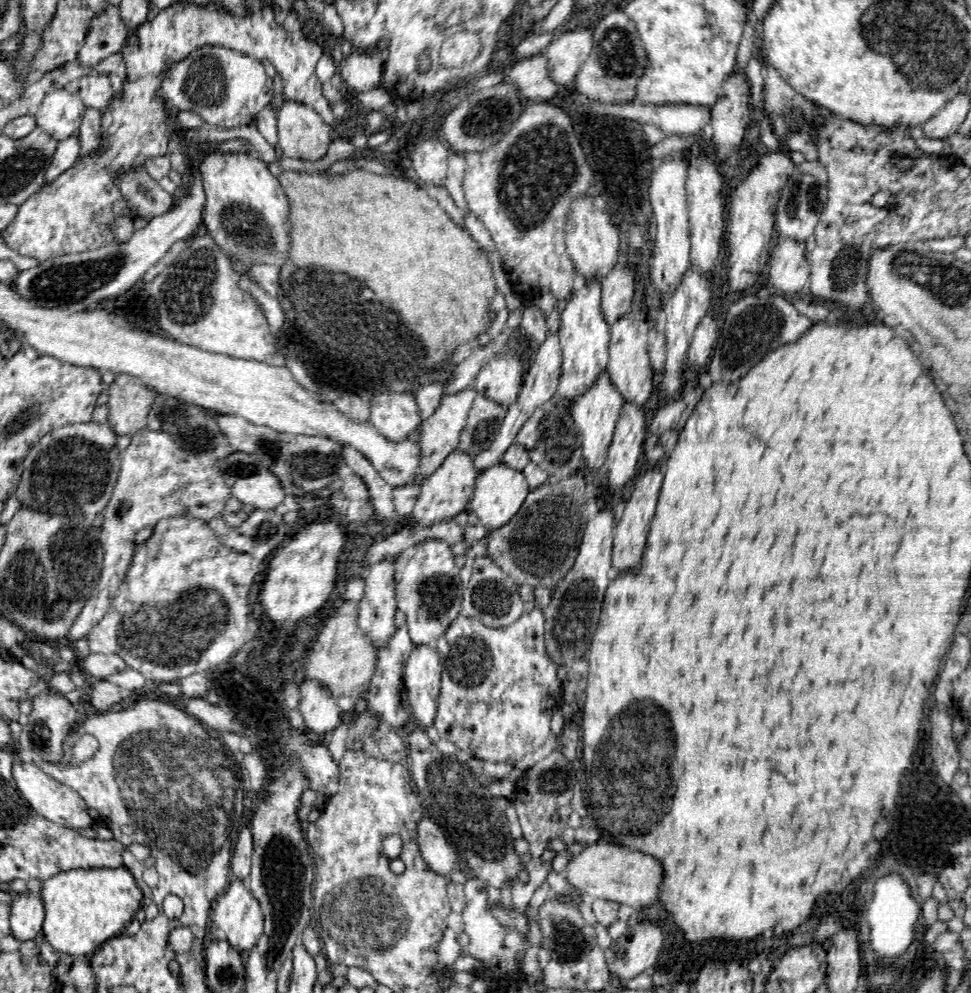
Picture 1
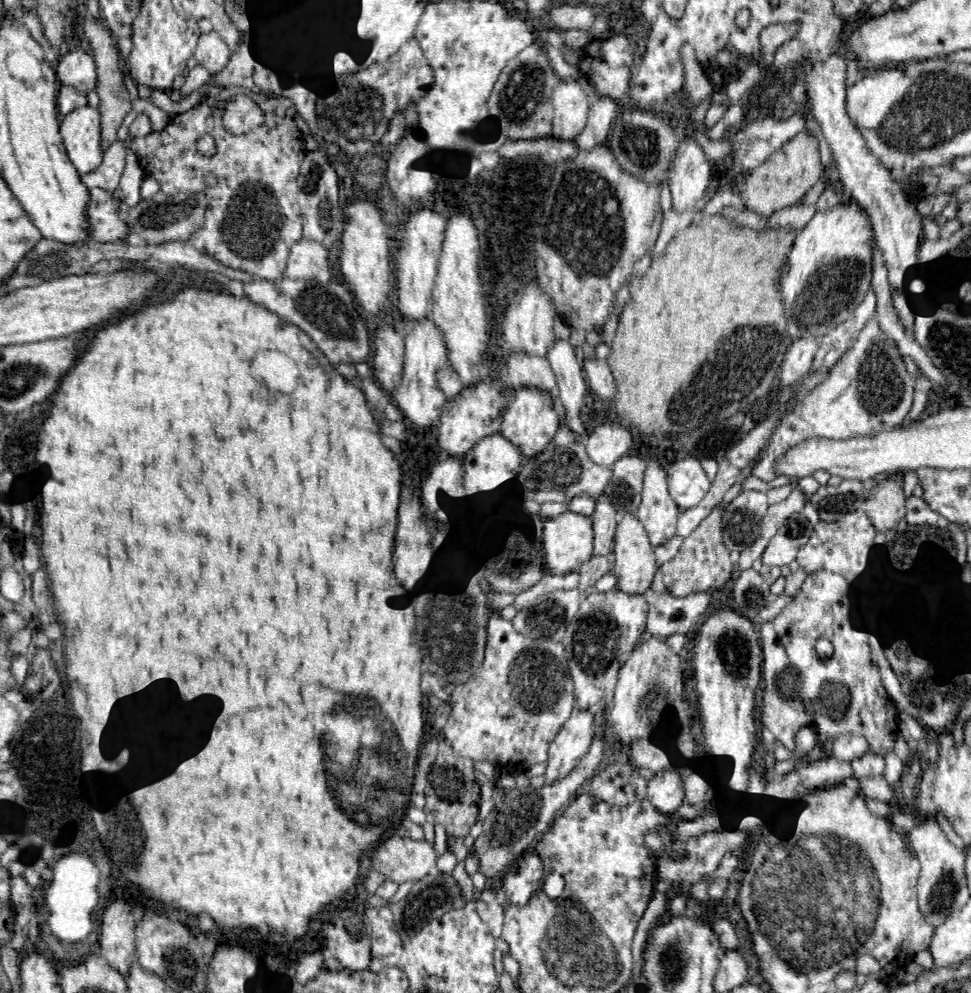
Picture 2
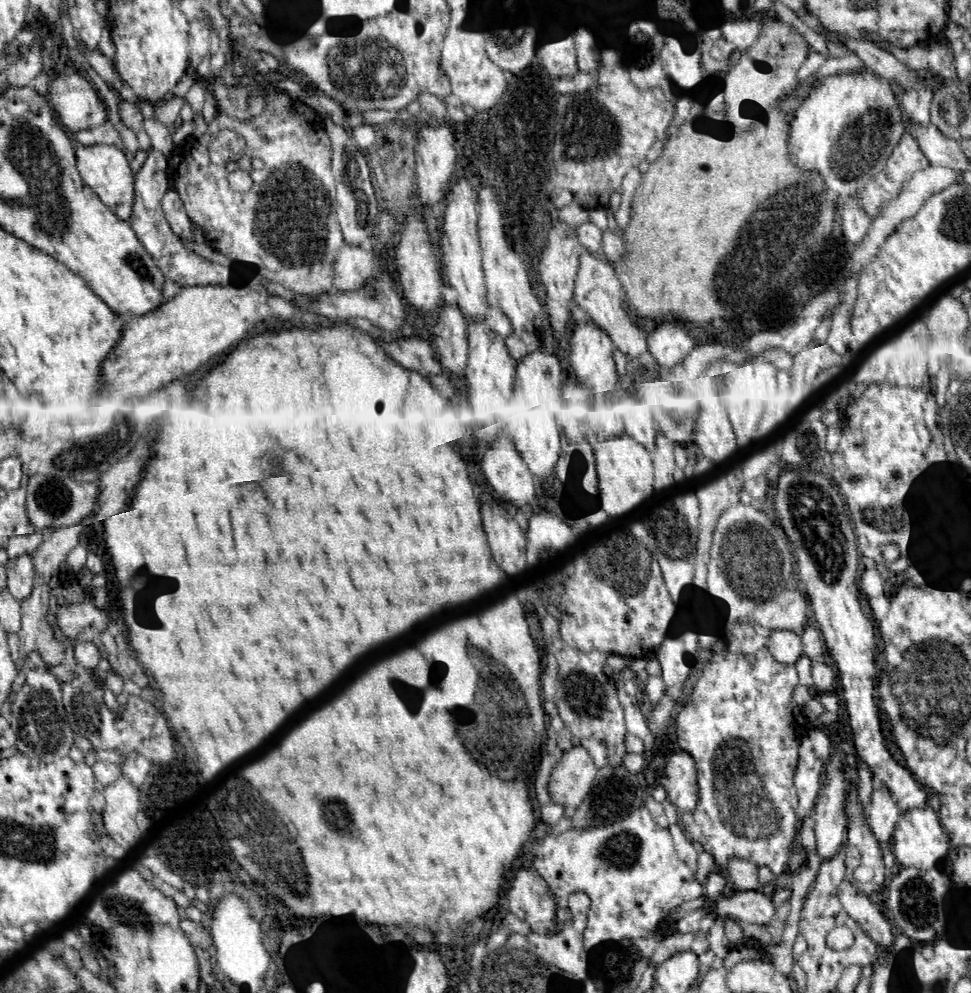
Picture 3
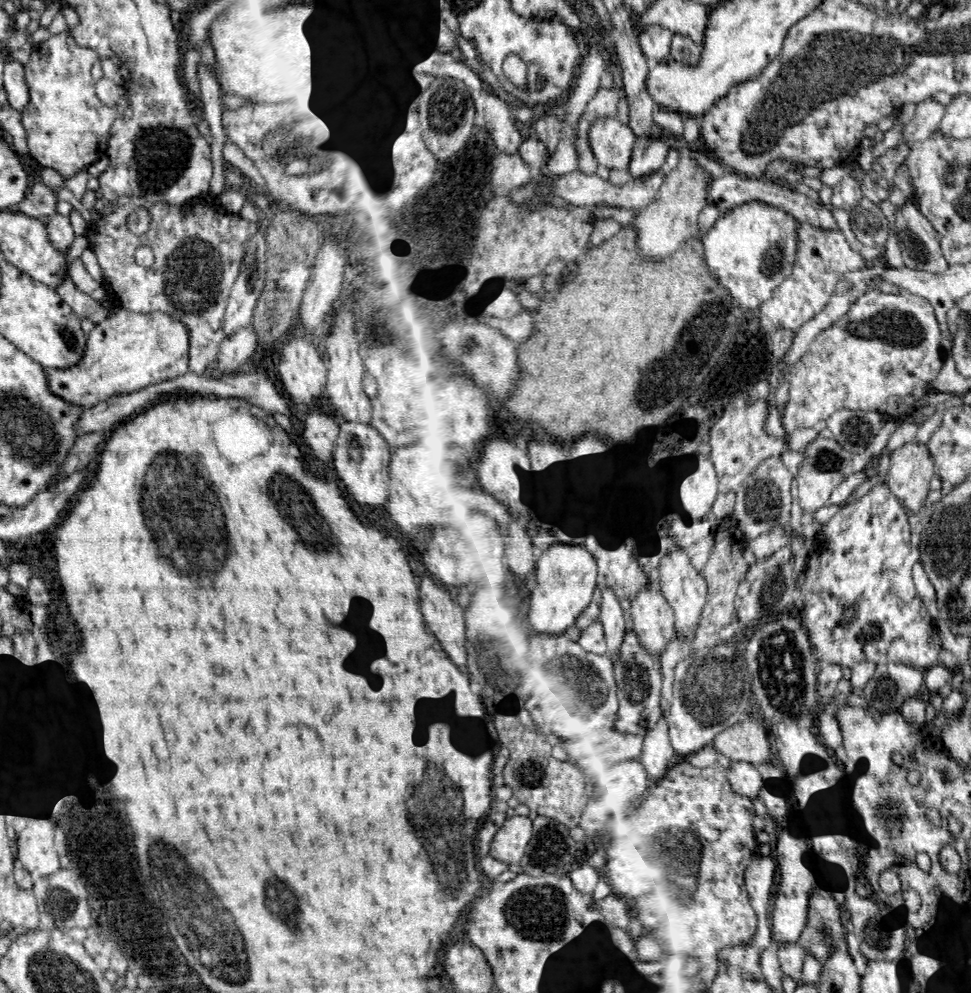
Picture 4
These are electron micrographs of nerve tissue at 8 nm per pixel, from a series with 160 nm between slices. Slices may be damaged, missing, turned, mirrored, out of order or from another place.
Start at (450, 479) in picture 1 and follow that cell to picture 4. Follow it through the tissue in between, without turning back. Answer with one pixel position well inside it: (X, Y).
(652, 620)

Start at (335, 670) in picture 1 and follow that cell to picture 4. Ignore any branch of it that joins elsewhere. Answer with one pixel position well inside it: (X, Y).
(745, 743)

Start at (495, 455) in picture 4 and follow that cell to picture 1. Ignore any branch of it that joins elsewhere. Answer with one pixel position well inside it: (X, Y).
(585, 341)

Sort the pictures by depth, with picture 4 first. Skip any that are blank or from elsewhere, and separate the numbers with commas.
4, 3, 2, 1

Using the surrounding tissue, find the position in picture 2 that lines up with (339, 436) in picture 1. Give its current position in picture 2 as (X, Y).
(734, 493)

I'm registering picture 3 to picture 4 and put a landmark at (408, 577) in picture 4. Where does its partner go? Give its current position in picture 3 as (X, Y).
(481, 530)

